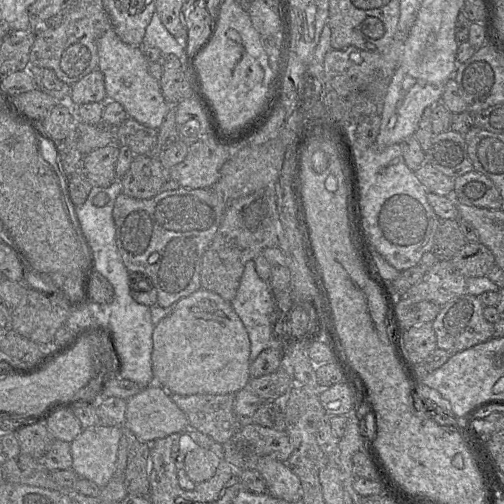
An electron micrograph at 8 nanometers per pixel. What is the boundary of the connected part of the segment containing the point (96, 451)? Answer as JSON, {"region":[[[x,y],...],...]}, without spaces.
{"region":[[[98,423],[85,428],[70,443],[72,469],[104,488],[116,475],[117,452],[122,437],[121,426]]]}

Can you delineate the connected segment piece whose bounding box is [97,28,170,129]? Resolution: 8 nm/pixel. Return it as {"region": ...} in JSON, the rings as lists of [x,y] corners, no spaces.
{"region":[[[113,28],[108,29],[98,40],[98,69],[104,75],[107,100],[120,103],[128,117],[147,127],[158,129],[168,111],[159,81],[148,72],[148,61],[138,46],[124,43]]]}

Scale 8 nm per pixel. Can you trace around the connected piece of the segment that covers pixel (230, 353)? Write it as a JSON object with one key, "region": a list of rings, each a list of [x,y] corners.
{"region":[[[200,288],[181,298],[152,334],[154,382],[168,392],[182,396],[235,394],[251,379],[250,340],[231,302]]]}

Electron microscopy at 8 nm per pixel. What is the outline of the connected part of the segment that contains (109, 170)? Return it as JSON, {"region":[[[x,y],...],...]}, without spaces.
{"region":[[[106,145],[97,148],[84,157],[83,173],[93,186],[108,187],[115,179],[115,166],[119,146]]]}

